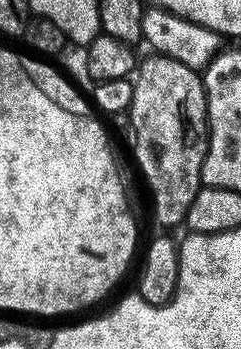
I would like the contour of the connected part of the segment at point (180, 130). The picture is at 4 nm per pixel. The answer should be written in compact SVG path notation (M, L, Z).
M151 53L150 58L141 59L133 79L134 91L132 104L128 111L130 126L134 129L134 158L146 177L146 186L150 189L150 206L154 209L154 218L162 226L181 227L186 221L186 213L202 189L202 165L206 155L208 123L206 120L206 89L202 86L202 74L172 60L163 54Z

